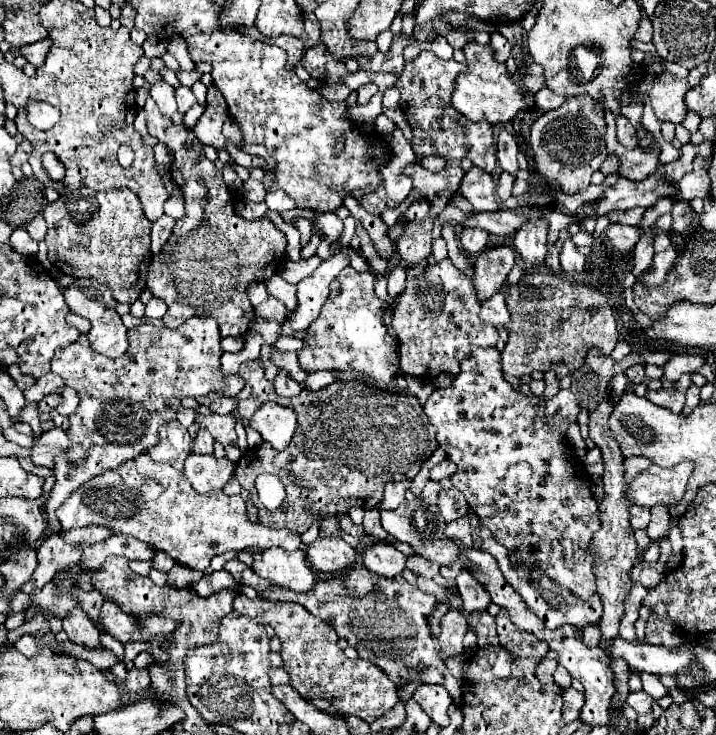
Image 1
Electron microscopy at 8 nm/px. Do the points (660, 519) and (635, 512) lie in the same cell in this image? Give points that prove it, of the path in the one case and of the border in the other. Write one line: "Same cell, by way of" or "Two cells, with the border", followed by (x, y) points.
Two cells, with the border (645, 530), (651, 520), (650, 508)

